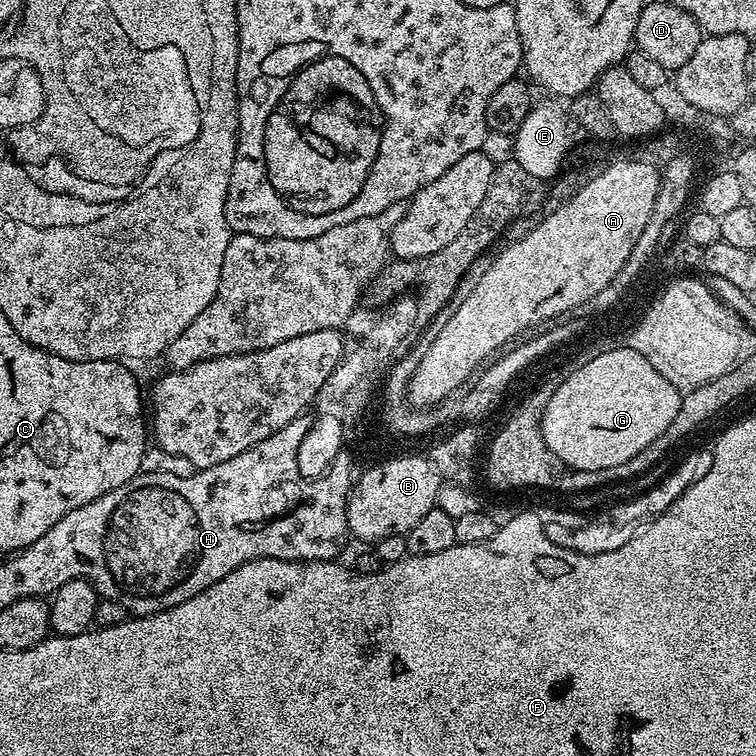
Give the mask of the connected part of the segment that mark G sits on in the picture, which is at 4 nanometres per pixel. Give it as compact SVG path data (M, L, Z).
M629 347L609 350L579 366L554 390L541 419L541 436L552 453L568 467L578 471L606 470L628 462L634 454L646 450L654 438L662 435L666 426L674 422L681 399L681 389L666 382L666 378L662 378L642 354Z

